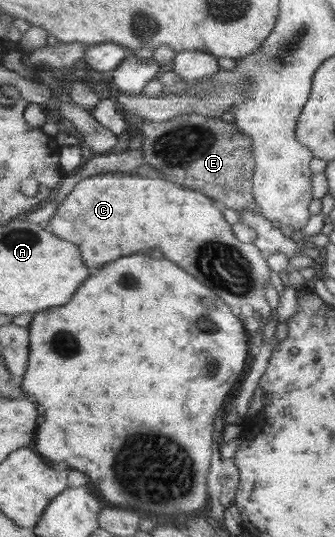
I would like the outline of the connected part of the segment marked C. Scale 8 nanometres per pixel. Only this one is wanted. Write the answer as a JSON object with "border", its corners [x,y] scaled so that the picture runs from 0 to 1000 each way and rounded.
{"border":[[[310,322],[245,333],[221,359],[173,385],[173,397],[146,412],[146,425],[161,426],[179,445],[203,445],[251,467],[251,490],[263,497],[310,497],[328,486],[346,486],[400,471],[442,471],[448,464],[478,464],[501,482],[537,490],[555,505],[573,505],[585,520],[621,527],[657,549],[666,561],[704,581],[737,568],[797,598],[809,581],[788,549],[791,527],[800,523],[800,495],[782,469],[758,453],[728,453],[675,412],[663,399],[663,384],[627,365],[591,354],[555,350],[549,345],[493,335],[484,330],[448,333],[418,326],[370,326],[370,322]]]}

